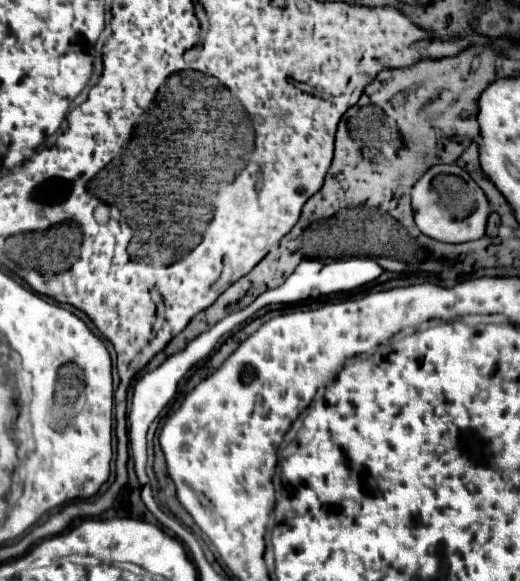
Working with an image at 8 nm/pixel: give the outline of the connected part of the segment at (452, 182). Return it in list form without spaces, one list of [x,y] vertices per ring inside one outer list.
[[[456,164],[432,166],[412,188],[412,208],[414,208],[414,222],[420,228],[420,232],[448,244],[462,244],[482,238],[490,214],[490,204],[484,192],[476,186],[470,174],[466,174]]]

